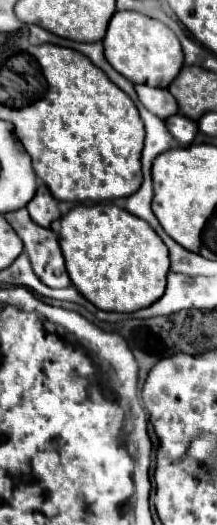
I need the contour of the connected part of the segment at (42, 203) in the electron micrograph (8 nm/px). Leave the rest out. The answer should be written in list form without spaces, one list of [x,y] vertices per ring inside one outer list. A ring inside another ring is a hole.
[[[41,185],[37,189],[37,193],[35,193],[35,197],[27,203],[27,211],[29,211],[31,219],[35,223],[39,223],[41,227],[49,227],[55,219],[61,217],[57,201],[55,201],[55,197],[51,195],[51,191],[45,185]]]

